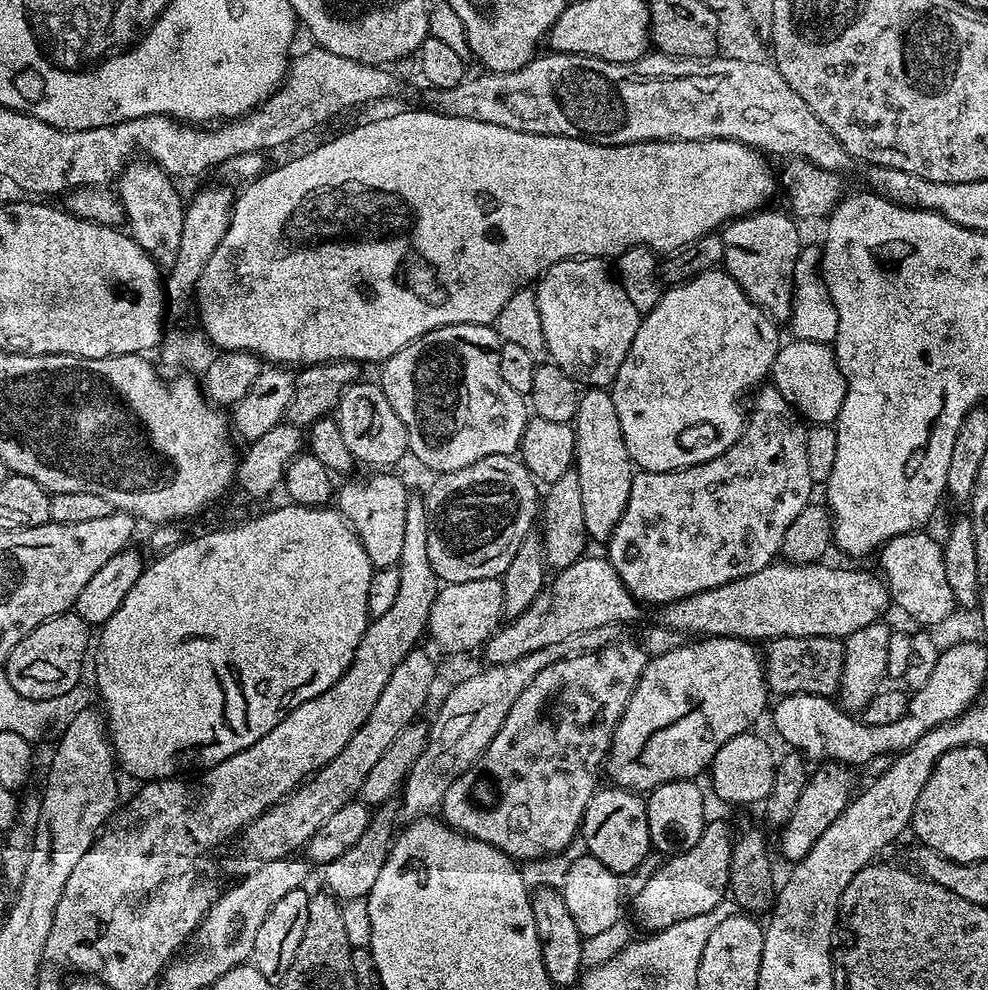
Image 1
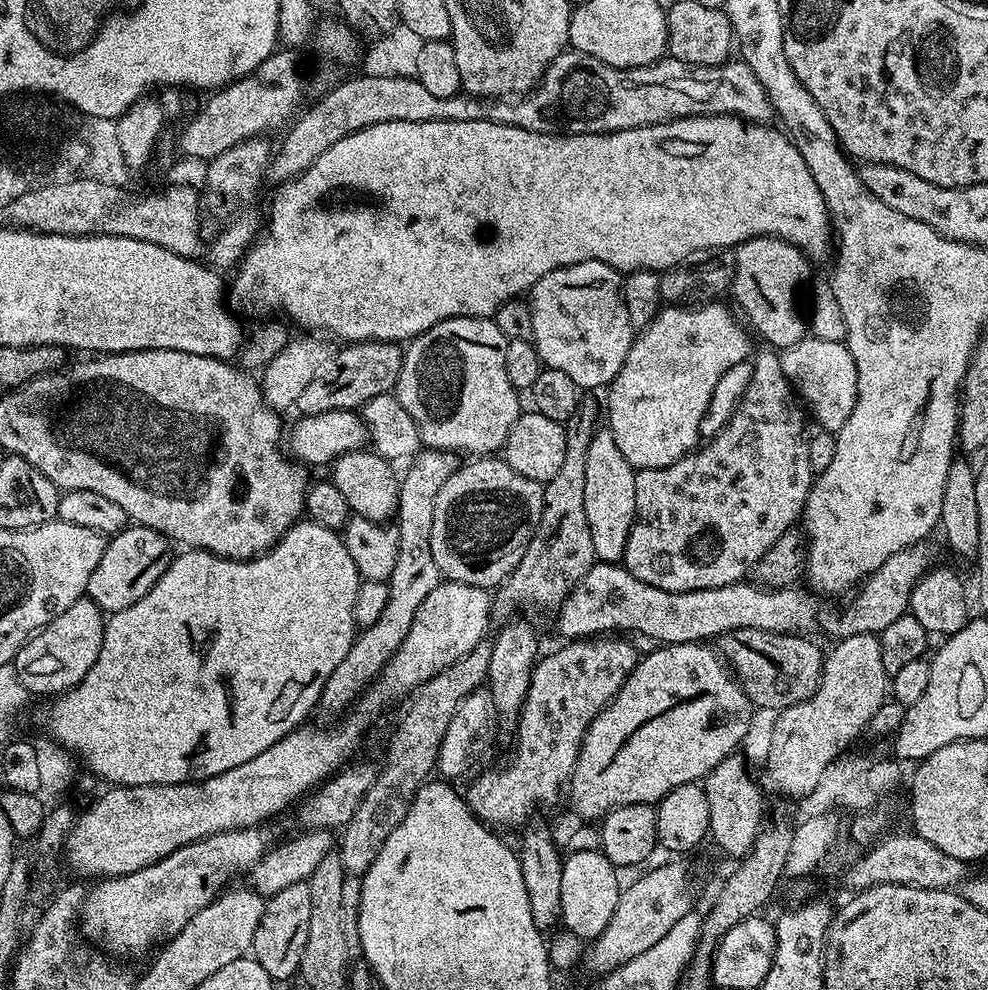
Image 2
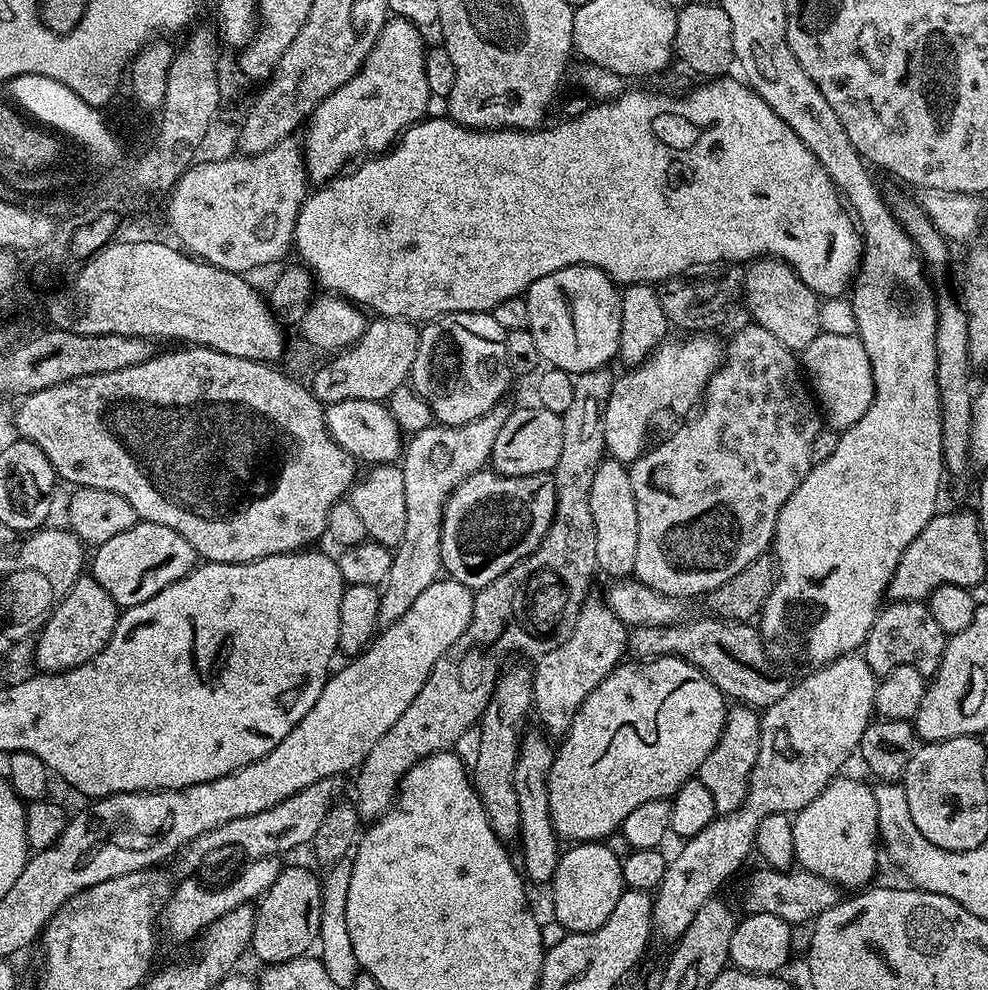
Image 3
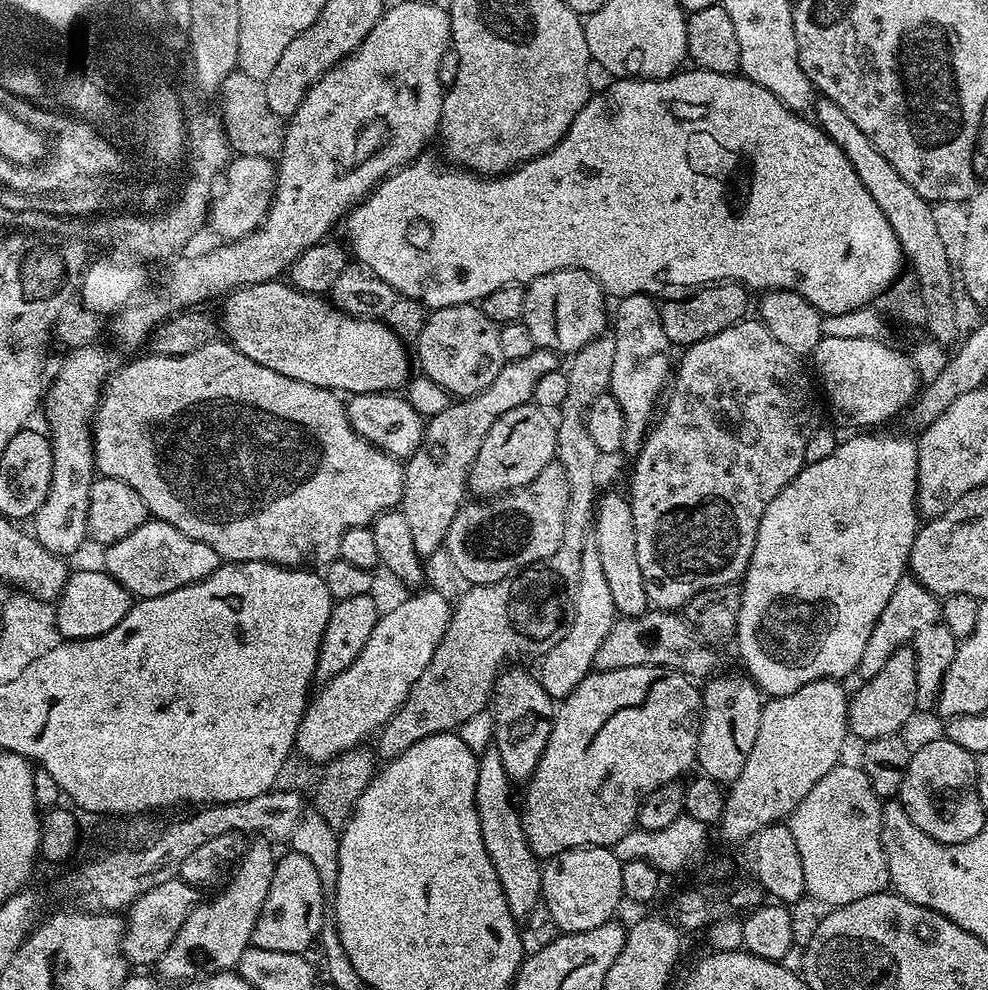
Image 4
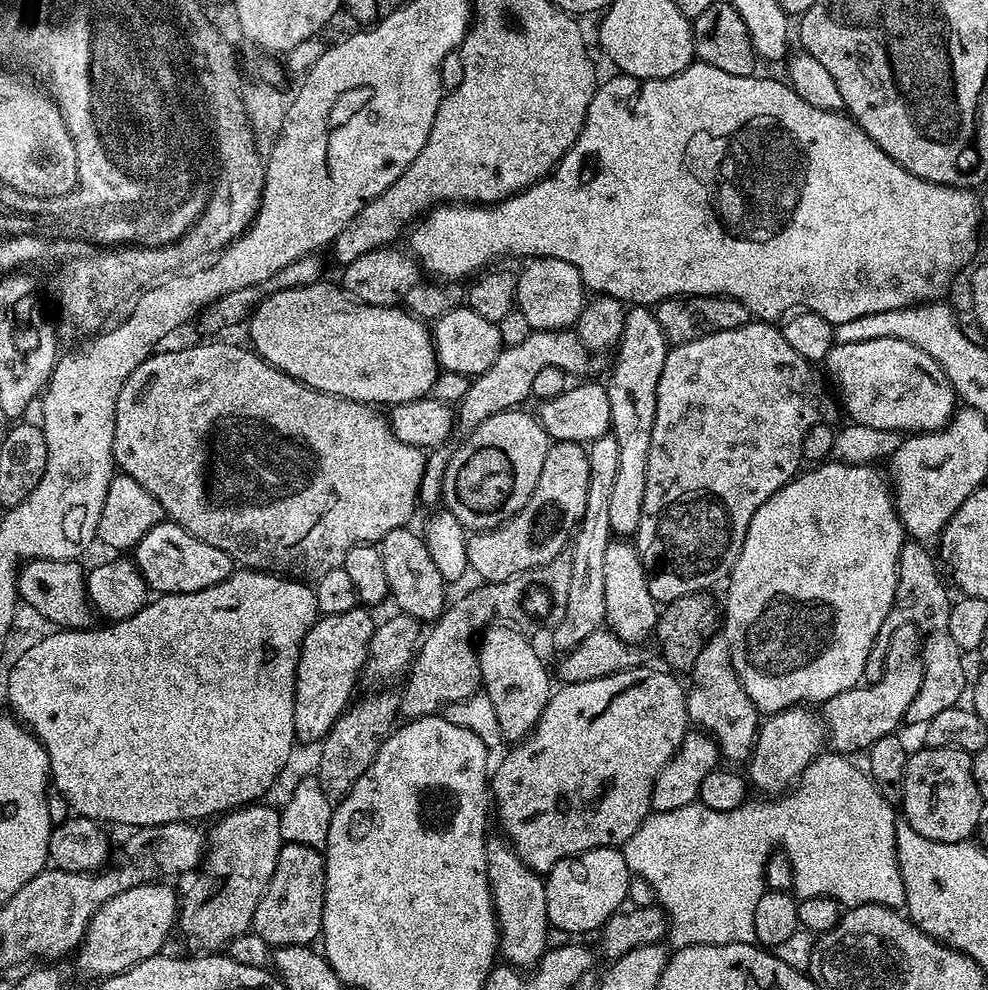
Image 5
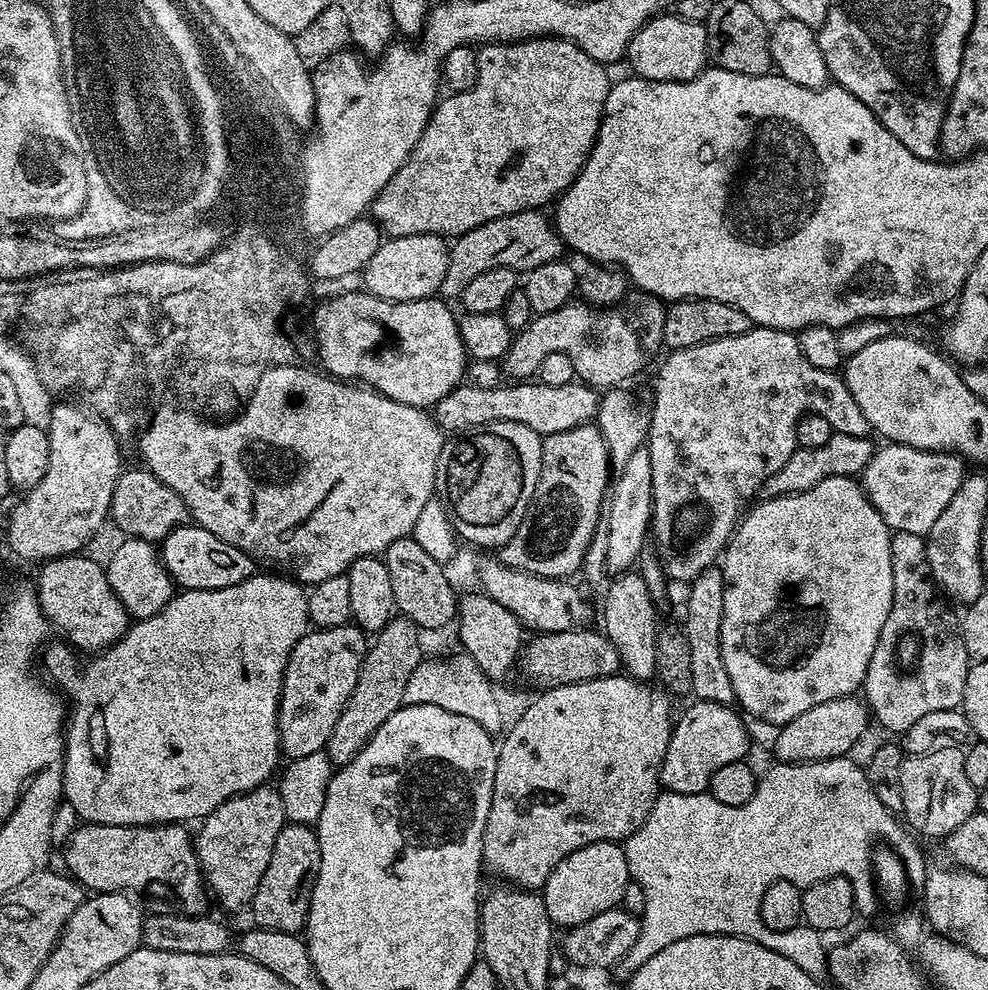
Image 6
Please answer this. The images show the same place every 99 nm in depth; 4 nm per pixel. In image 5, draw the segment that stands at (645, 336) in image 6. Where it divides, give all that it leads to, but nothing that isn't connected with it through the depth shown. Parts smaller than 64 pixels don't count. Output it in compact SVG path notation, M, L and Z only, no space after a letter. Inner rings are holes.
M532 331L526 342L509 348L501 347L498 358L481 376L475 377L469 383L466 394L458 405L458 424L464 430L477 428L486 418L499 412L516 410L521 407L524 399L532 396L534 378L545 366L558 366L563 372L576 378L584 378L588 372L590 353L580 341L575 331L537 332ZM576 375L576 376L575 376Z

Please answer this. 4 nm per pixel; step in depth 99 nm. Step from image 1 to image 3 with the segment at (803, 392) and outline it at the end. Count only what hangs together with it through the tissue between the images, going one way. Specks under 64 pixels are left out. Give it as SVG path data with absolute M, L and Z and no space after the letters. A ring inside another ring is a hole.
M820 332L802 352L802 368L807 383L823 409L822 416L829 429L837 433L846 431L872 405L872 371L860 337L839 336Z

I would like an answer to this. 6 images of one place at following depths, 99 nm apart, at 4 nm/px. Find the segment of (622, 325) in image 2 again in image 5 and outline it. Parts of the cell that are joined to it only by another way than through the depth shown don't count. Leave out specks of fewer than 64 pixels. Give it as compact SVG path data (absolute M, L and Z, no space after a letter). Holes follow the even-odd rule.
M538 256L527 261L524 269L519 269L516 281L516 308L526 314L526 322L537 332L562 332L571 329L582 314L586 303L584 280L570 262Z

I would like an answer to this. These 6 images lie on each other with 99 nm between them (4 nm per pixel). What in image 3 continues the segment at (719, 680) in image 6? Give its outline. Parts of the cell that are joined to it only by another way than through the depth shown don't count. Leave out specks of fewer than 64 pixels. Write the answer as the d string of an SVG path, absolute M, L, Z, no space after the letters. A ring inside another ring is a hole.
M747 706L729 707L718 746L706 754L706 762L702 762L698 773L702 786L706 786L706 790L710 790L710 795L714 797L714 810L717 814L725 816L742 806L748 793L748 779L758 758L759 745L760 716Z

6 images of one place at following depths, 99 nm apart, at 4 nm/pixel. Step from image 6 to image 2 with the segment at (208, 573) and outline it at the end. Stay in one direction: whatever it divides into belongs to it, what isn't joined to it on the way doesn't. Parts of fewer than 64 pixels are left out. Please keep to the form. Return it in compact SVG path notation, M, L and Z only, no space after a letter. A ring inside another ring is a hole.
M125 526L105 543L104 553L94 574L90 574L87 599L93 600L105 614L121 612L138 602L162 578L172 563L173 553L168 553L170 541L152 528Z

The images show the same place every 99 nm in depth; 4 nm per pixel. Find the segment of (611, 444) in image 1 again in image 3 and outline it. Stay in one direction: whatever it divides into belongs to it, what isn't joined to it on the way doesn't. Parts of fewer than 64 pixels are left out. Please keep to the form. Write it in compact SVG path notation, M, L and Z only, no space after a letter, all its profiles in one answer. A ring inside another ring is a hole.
M605 458L594 474L594 483L590 486L590 515L594 518L594 530L598 538L597 569L601 573L609 572L612 578L631 577L635 570L638 551L638 511L635 506L634 491L631 486L631 474L619 460Z

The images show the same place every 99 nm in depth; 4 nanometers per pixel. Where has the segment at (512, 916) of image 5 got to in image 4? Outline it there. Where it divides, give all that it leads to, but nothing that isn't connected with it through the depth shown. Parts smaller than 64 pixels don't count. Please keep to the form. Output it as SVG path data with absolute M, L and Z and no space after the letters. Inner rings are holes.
M495 746L488 747L479 753L476 769L478 782L474 790L476 809L478 810L478 826L482 830L482 842L486 846L486 854L490 854L490 862L494 866L494 874L498 874L498 882L502 886L502 894L506 894L506 906L510 906L512 915L523 918L541 903L540 869L541 861L530 850L526 842L526 834L522 830L520 808L512 801L513 781L508 779L502 766L502 758Z

